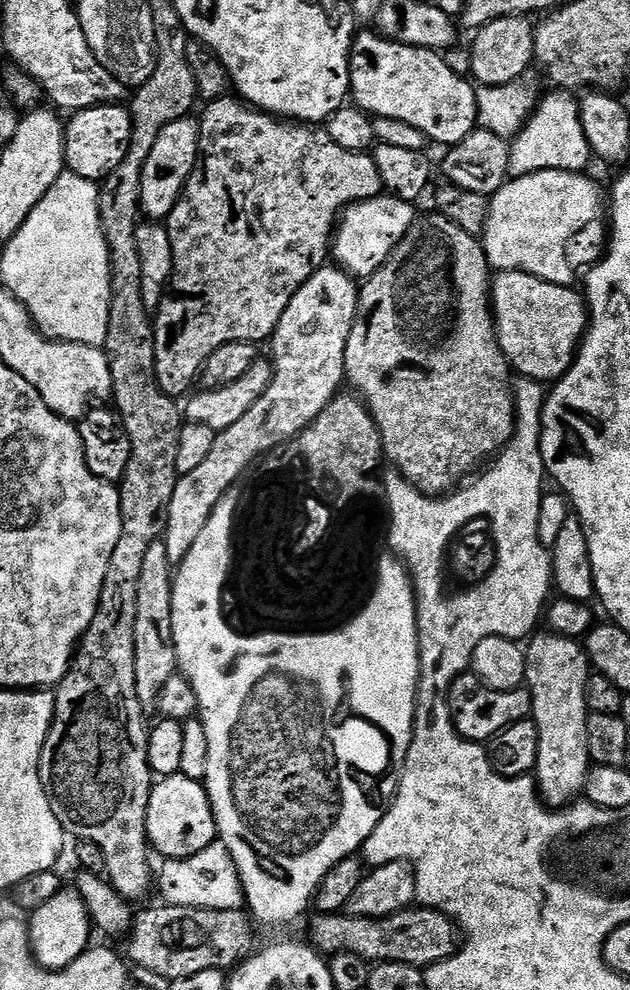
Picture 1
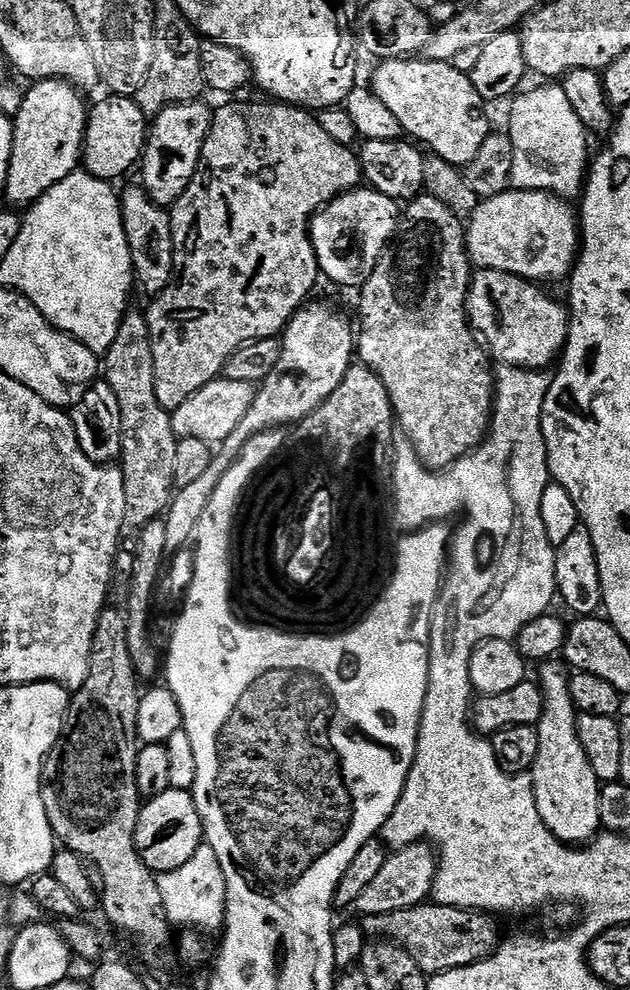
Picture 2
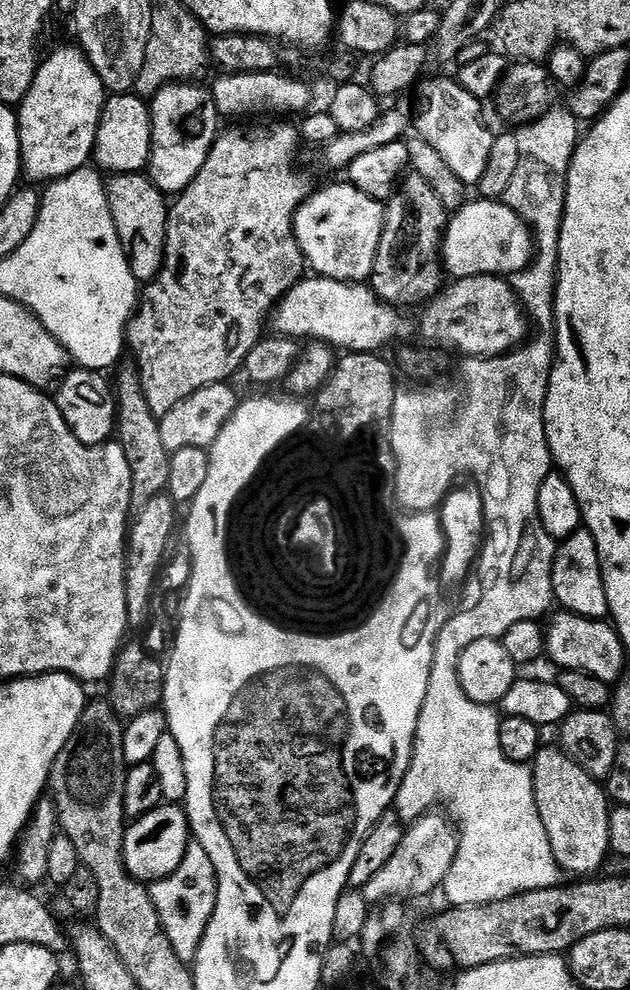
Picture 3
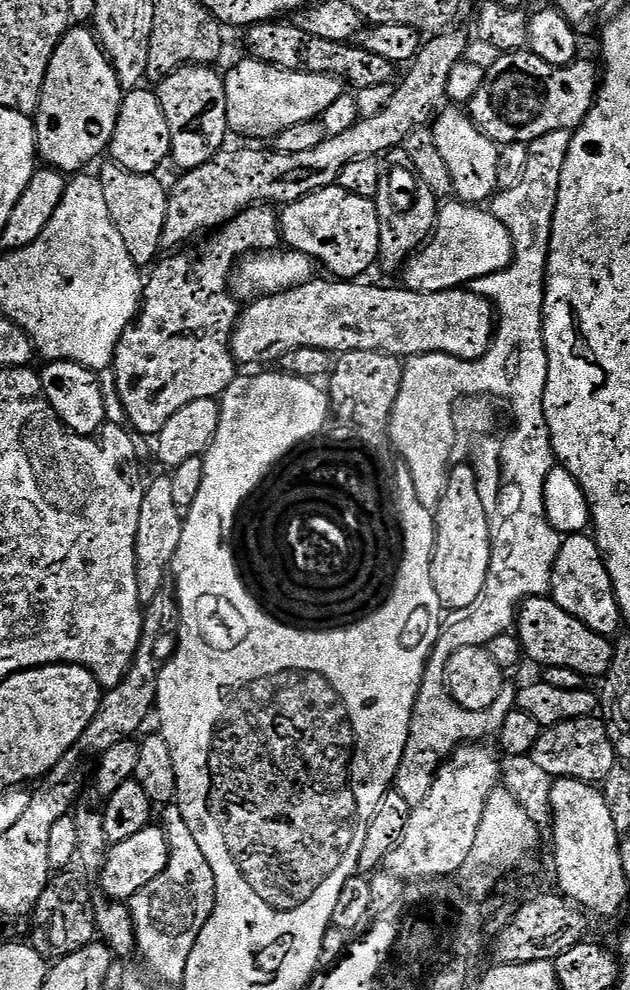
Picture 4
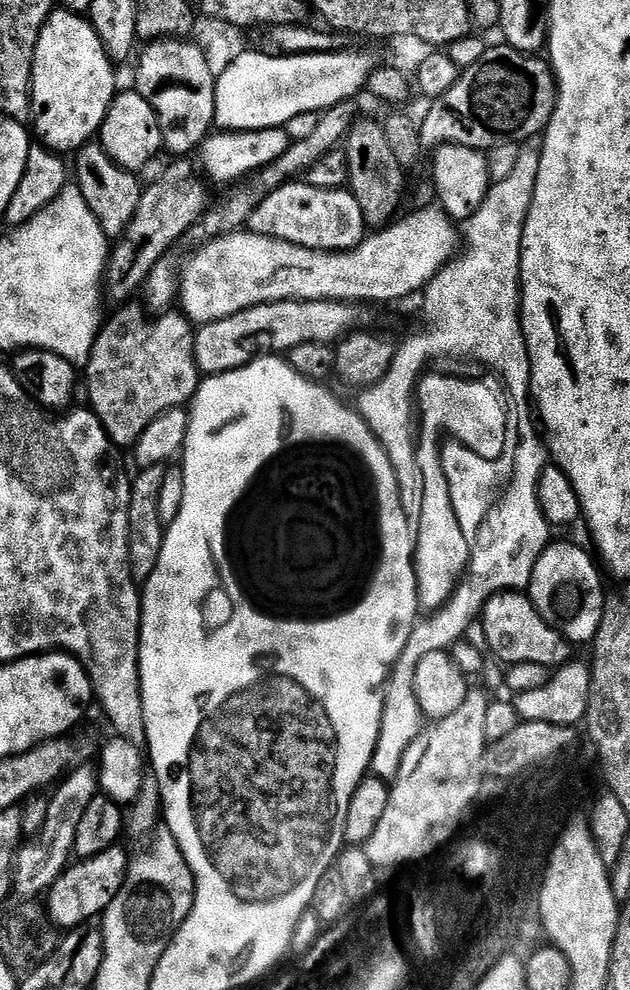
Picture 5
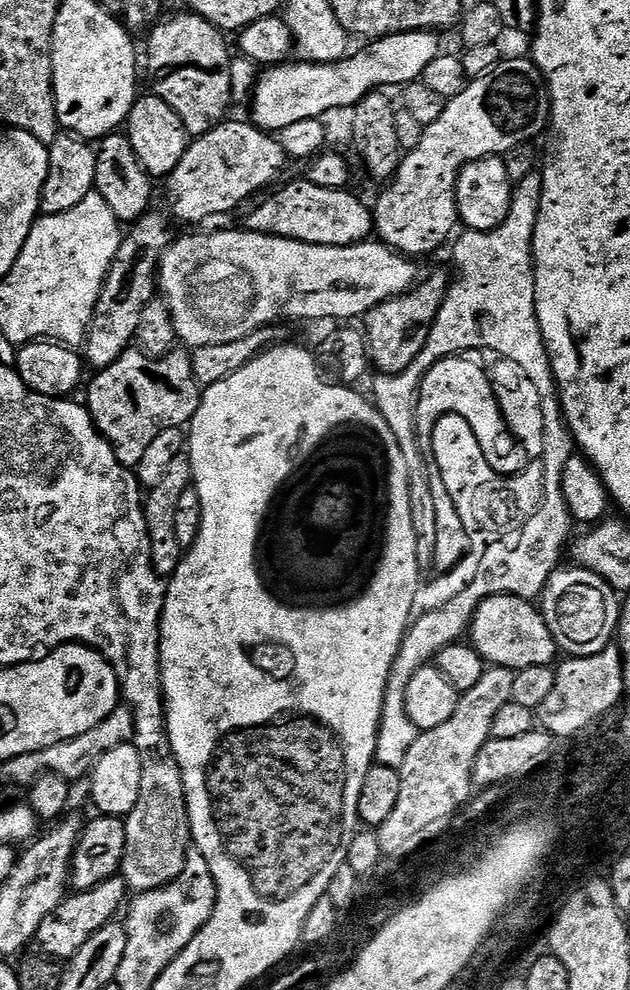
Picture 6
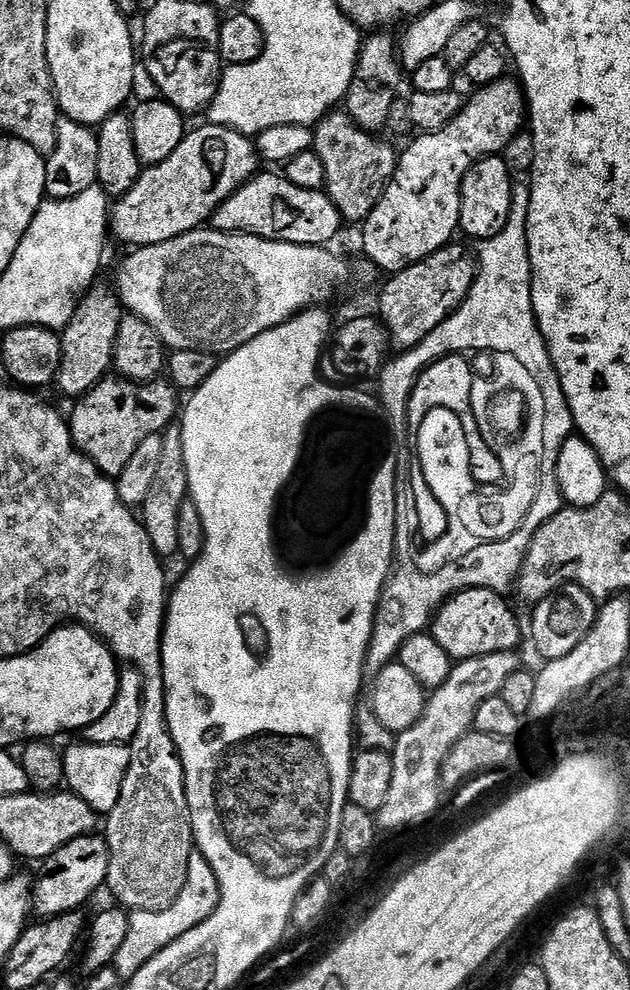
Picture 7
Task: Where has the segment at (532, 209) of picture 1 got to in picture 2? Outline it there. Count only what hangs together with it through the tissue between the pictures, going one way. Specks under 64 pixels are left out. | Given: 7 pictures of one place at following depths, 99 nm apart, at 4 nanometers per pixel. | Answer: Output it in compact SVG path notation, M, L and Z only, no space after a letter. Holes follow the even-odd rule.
M509 190L487 197L466 224L469 261L477 269L502 270L529 282L563 281L578 255L578 216L567 206L548 192Z

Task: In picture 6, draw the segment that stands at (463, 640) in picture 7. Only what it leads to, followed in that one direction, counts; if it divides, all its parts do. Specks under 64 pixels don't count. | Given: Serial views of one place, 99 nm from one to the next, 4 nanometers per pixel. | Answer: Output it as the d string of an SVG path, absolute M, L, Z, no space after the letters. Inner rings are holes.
M501 595L486 597L476 605L470 623L471 647L484 660L485 665L493 668L511 668L518 673L528 667L551 665L558 656L556 643L537 605L520 596Z

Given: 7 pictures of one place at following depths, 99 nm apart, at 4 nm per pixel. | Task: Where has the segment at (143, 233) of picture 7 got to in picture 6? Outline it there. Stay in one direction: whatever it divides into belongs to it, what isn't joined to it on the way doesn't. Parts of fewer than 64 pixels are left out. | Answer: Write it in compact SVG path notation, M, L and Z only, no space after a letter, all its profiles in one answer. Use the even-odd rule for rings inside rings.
M221 122L204 136L197 136L182 154L178 166L166 178L168 204L180 220L196 224L211 216L224 216L244 204L255 192L263 193L268 183L279 174L286 155L275 135L251 122Z

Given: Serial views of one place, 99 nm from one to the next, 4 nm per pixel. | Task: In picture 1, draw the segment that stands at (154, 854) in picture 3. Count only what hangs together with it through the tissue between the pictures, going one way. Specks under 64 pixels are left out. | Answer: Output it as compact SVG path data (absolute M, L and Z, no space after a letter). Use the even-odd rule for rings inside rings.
M183 774L157 779L150 794L146 830L149 845L157 848L164 860L185 860L217 843L215 814L203 783Z

